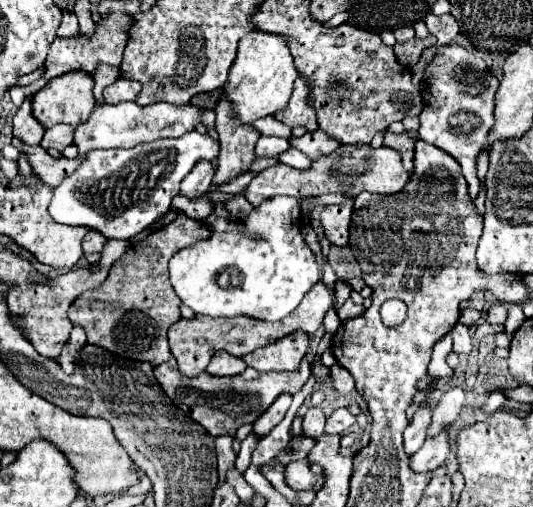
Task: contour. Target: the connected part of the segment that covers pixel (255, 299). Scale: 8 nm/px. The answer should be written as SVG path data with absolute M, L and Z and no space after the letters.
M273 197L261 203L257 209L253 209L251 215L243 221L245 227L249 227L249 231L253 233L259 233L261 239L249 239L241 233L213 233L209 239L197 241L195 245L181 249L169 261L171 285L175 293L187 307L191 307L195 313L201 315L227 318L246 315L262 321L281 321L287 313L291 313L301 303L303 295L321 279L321 267L313 251L307 247L307 243L301 237L299 221L301 221L301 209L297 199Z

